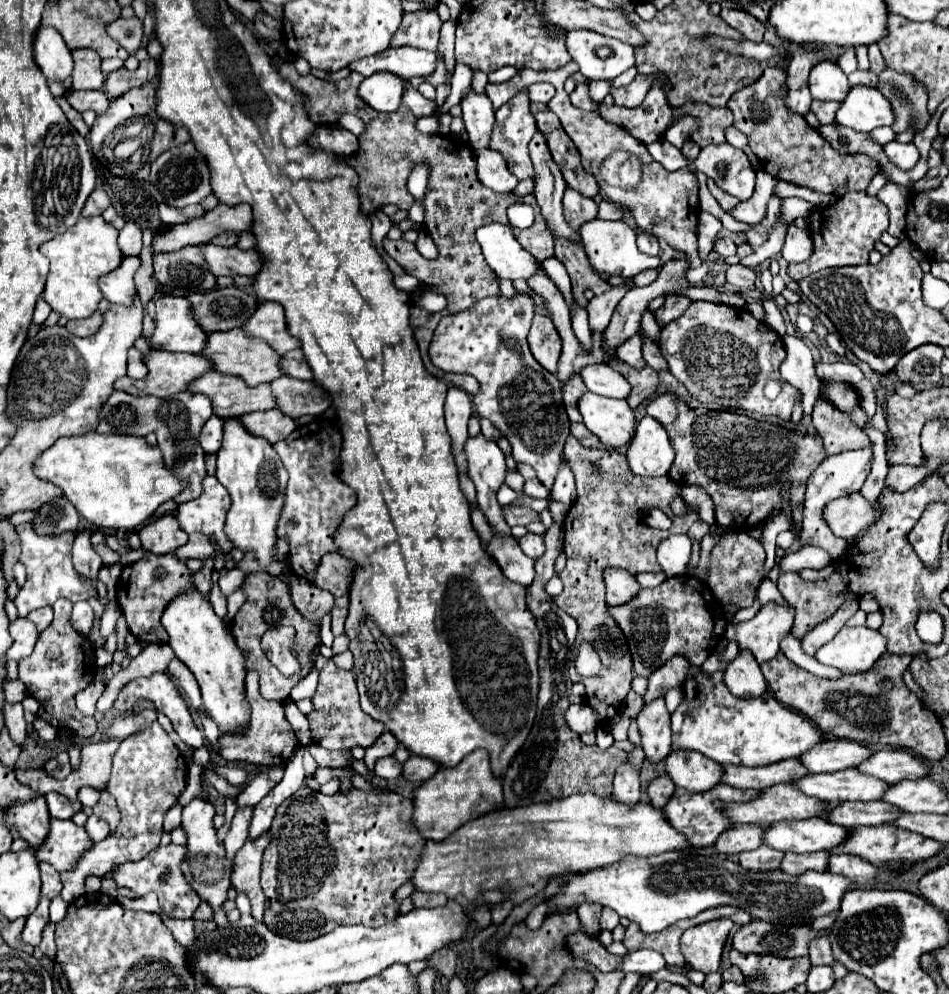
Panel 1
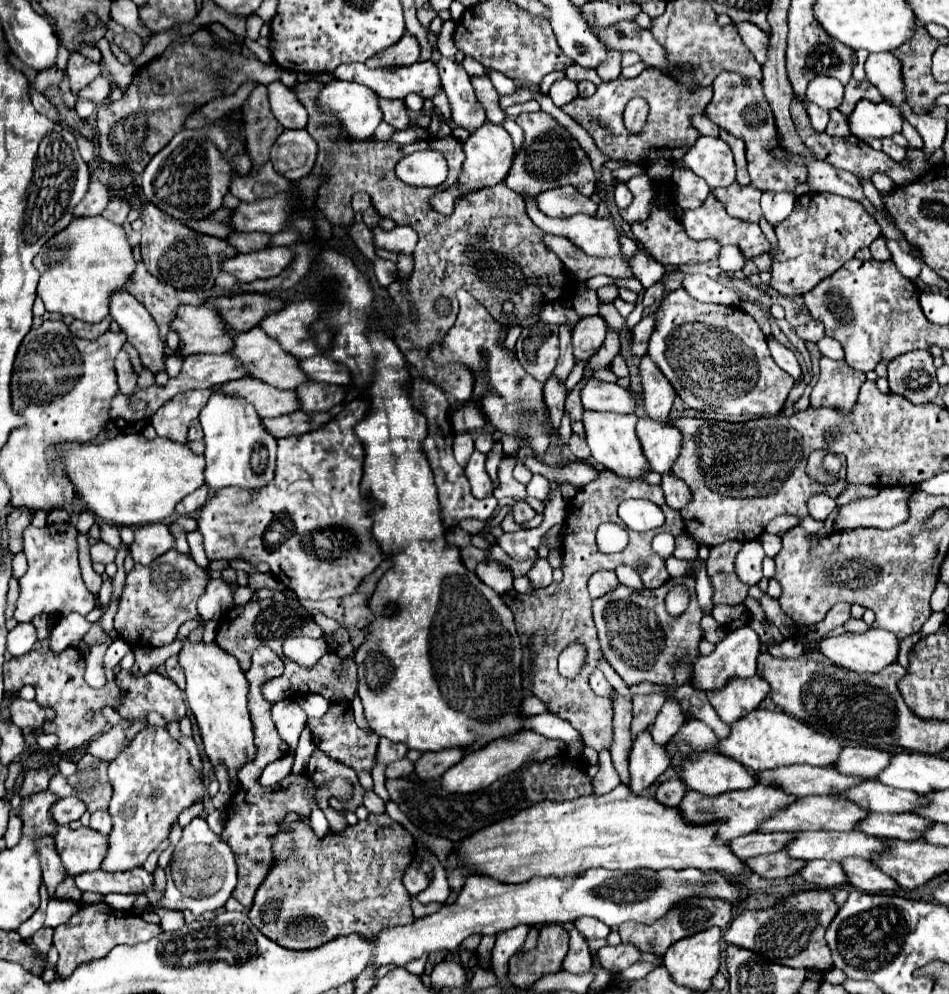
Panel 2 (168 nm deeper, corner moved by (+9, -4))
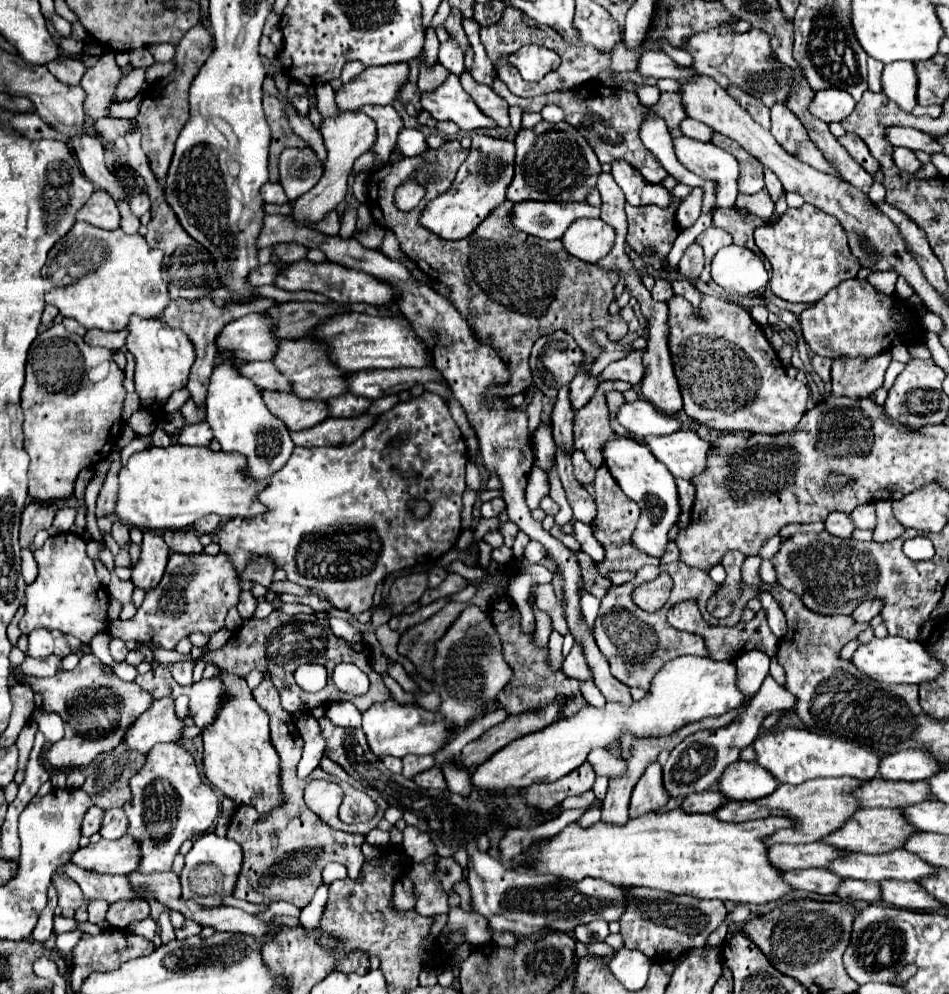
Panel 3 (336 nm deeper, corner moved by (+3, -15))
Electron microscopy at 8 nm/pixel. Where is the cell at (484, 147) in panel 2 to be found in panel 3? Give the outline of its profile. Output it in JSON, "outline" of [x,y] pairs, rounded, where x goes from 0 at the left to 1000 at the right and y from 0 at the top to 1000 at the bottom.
{"outline":[[[502,135],[491,161],[493,163],[485,167],[476,189],[451,203],[443,217],[443,225],[468,241],[485,241],[493,237],[525,205],[533,201],[533,189],[542,177],[542,143]]]}

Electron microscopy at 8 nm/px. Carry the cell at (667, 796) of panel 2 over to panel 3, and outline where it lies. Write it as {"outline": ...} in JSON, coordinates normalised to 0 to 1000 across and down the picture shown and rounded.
{"outline":[[[744,795],[744,797],[736,797],[736,799],[727,799],[719,805],[719,815],[725,819],[748,819],[754,813],[759,813],[761,809],[765,809],[765,805],[761,803],[761,799],[752,797],[752,795]]]}

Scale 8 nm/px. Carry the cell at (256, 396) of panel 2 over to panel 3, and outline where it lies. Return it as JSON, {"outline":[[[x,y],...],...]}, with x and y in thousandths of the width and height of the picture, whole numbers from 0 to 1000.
{"outline":[[[278,392],[276,402],[285,410],[285,414],[289,414],[289,419],[293,419],[293,423],[297,423],[301,427],[303,433],[329,431],[335,425],[346,421],[346,412],[344,412],[341,404],[318,402],[318,400],[310,398],[308,394]]]}

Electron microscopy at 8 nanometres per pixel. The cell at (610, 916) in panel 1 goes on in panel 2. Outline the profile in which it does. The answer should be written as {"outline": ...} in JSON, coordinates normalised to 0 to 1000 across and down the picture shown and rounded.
{"outline":[[[611,923],[605,933],[620,945],[626,945],[626,943],[641,943],[643,939],[643,933],[639,929],[634,929],[632,925],[626,925],[626,923]]]}

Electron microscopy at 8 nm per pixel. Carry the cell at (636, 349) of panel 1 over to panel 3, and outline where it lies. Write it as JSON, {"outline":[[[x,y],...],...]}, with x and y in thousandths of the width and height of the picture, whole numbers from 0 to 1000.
{"outline":[[[634,384],[630,394],[622,400],[617,410],[611,410],[605,421],[605,451],[617,457],[617,463],[626,469],[634,469],[634,449],[645,441],[645,431],[641,423],[641,408],[636,404],[636,396],[641,392],[664,392],[666,386]]]}

